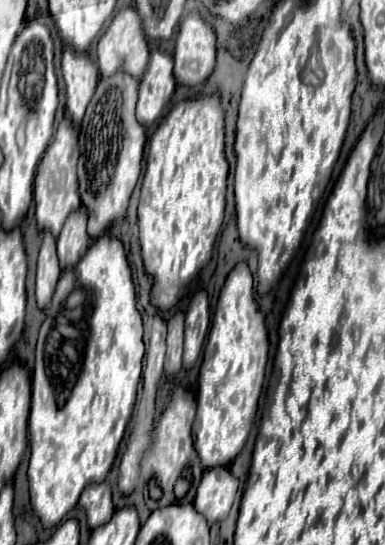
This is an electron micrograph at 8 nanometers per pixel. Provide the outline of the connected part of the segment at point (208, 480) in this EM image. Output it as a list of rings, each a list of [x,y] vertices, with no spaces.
[[[208,469],[198,485],[194,507],[208,523],[222,521],[230,513],[236,491],[238,479],[228,469]]]

